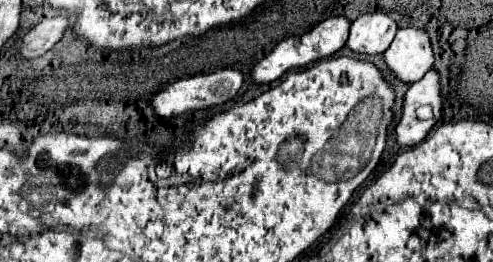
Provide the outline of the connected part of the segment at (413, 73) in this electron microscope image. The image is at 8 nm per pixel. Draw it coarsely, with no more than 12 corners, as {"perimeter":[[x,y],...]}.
{"perimeter":[[398,29],[384,51],[388,69],[418,81],[434,65],[428,33]]}

